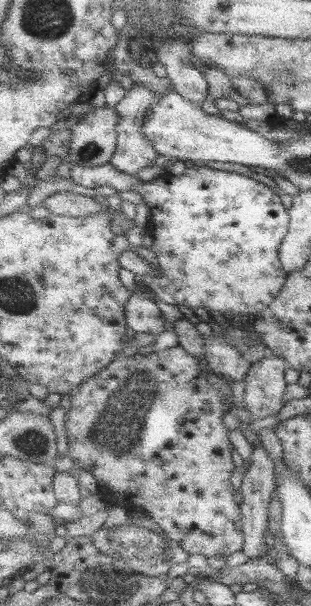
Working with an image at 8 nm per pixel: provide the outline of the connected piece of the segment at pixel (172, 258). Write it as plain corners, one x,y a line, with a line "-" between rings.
111,163
104,164
102,167
85,167
79,166
78,164
71,164
70,176
73,181
89,188
99,188
100,186
109,186
115,188
117,191
129,191
138,192
144,199
146,206
150,209
151,216
149,217
149,223
147,232
153,237
154,245
152,251
156,254
159,267
162,271
161,277
149,277
147,278
147,286
158,294
158,298
168,305
175,306
186,306
193,308
204,308
207,311
215,310
224,315
232,317
233,320
246,320
247,318
252,320
257,314
260,314
264,308
269,307
279,297
279,292
283,289
283,286
288,280
288,272
284,269
284,265
280,260
281,245
285,236
288,235
289,224
291,224
291,217
288,209
283,206
281,198
269,186
238,174
237,172
227,172
218,169
197,167
195,165
188,165
185,174
179,176
169,176
168,180
157,180
153,182
142,183
139,177
135,175
125,174
125,171
121,172
117,167
114,167

